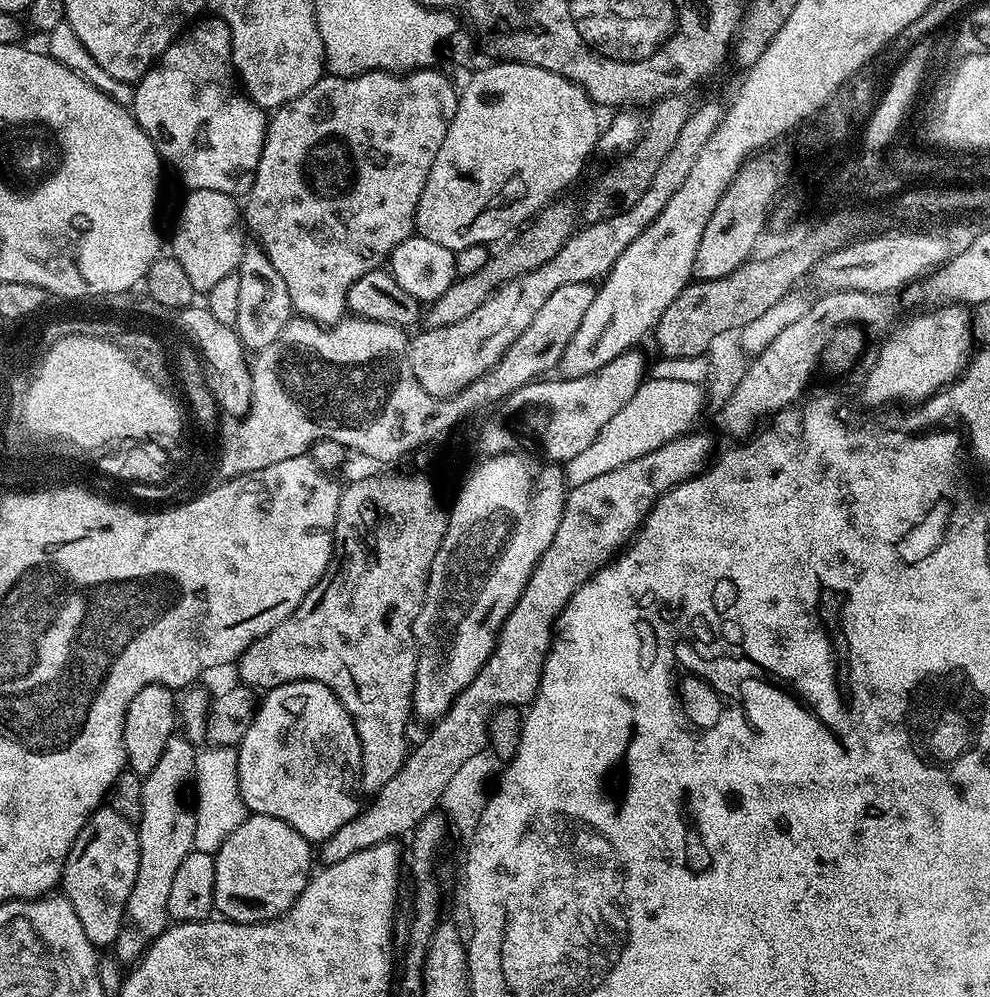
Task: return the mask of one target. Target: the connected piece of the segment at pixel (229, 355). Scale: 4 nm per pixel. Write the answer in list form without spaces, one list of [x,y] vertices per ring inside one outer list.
[[[193,306],[179,309],[180,324],[189,332],[191,343],[198,349],[208,374],[208,383],[219,411],[228,416],[243,418],[252,409],[252,370],[250,356],[235,327],[219,320],[208,308]]]

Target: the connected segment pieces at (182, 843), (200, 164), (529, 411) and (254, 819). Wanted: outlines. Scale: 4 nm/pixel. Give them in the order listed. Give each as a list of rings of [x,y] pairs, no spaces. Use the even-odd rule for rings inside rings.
[[[173,734],[162,750],[162,758],[154,765],[154,770],[143,777],[142,814],[138,821],[140,833],[140,853],[138,854],[138,878],[130,898],[124,903],[122,926],[114,945],[114,955],[125,966],[135,965],[144,952],[170,926],[168,903],[170,889],[178,875],[178,866],[195,849],[194,826],[196,809],[190,799],[190,789],[196,778],[196,752],[187,735]]]
[[[211,14],[197,19],[180,33],[172,45],[141,80],[135,81],[134,102],[130,111],[141,133],[156,148],[156,155],[180,175],[185,189],[218,190],[218,194],[243,197],[252,185],[252,174],[262,156],[262,146],[268,133],[269,117],[238,87],[232,67],[232,32],[228,23]]]
[[[629,350],[618,354],[606,366],[586,374],[582,378],[537,378],[531,383],[522,385],[514,393],[500,400],[498,409],[504,417],[500,424],[508,428],[521,420],[532,431],[538,443],[544,444],[543,455],[552,462],[566,462],[582,454],[594,438],[626,406],[626,402],[634,396],[641,383],[646,379],[644,373],[644,356],[640,350]]]
[[[249,815],[243,824],[230,830],[226,842],[222,842],[214,855],[214,908],[223,919],[232,920],[236,924],[265,924],[267,920],[289,912],[302,890],[306,890],[314,872],[314,848],[308,837],[301,836],[295,824],[287,824],[269,816]]]

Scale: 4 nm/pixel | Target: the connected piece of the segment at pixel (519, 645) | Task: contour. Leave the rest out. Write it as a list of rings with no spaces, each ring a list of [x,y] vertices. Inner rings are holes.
[[[693,431],[691,434],[676,436],[665,445],[658,446],[658,450],[647,452],[641,456],[635,456],[626,466],[618,466],[618,470],[610,470],[606,474],[598,474],[598,478],[590,478],[590,482],[582,482],[582,486],[571,489],[564,498],[564,513],[558,522],[558,530],[554,534],[554,542],[546,546],[542,558],[534,566],[514,610],[506,618],[506,622],[496,633],[496,644],[492,648],[490,658],[478,670],[474,682],[466,686],[454,698],[452,707],[447,714],[440,717],[431,725],[428,737],[420,745],[409,751],[402,770],[386,782],[379,792],[371,797],[372,805],[361,807],[360,812],[346,826],[334,830],[330,838],[323,841],[318,848],[318,856],[324,864],[334,862],[346,862],[350,854],[358,854],[358,850],[366,850],[375,844],[381,844],[383,840],[396,840],[400,836],[407,837],[431,812],[437,811],[438,805],[443,798],[443,791],[453,780],[454,774],[474,754],[485,751],[488,748],[488,723],[494,714],[504,704],[513,706],[527,706],[531,704],[540,685],[540,675],[544,669],[544,663],[548,657],[548,651],[552,645],[552,637],[556,626],[556,619],[562,614],[562,610],[568,605],[568,599],[587,582],[590,577],[609,563],[636,535],[644,518],[647,516],[652,505],[659,496],[664,495],[684,480],[689,480],[701,471],[709,463],[712,452],[712,440],[702,433]]]

